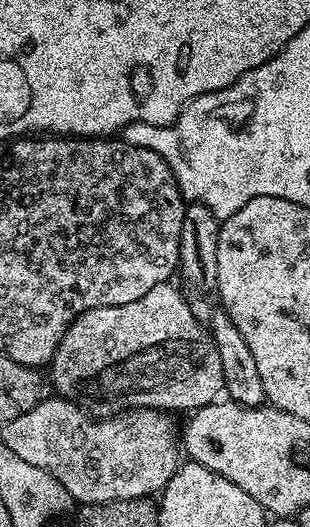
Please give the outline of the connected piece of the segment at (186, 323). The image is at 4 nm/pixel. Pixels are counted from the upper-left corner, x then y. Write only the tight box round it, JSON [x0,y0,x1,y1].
[47,283,225,418]

